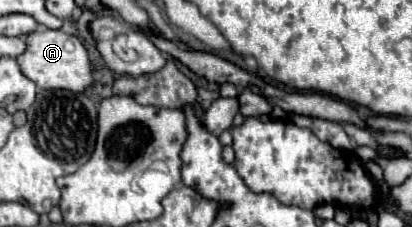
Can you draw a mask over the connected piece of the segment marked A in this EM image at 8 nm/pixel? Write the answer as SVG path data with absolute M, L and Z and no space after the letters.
M37 30L27 36L27 52L17 58L21 72L33 80L39 88L45 90L69 90L69 92L85 92L93 86L93 66L89 60L87 48L73 34L63 30Z

